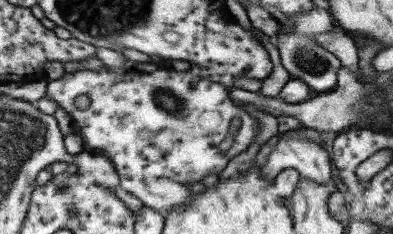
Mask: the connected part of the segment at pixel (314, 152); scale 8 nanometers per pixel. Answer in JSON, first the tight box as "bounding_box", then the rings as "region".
{"bounding_box":[264,132,333,184],"region":[[[287,132],[264,166],[267,178],[275,180],[285,169],[298,169],[303,178],[328,184],[333,177],[333,161],[324,145],[303,139],[303,136]]]}

